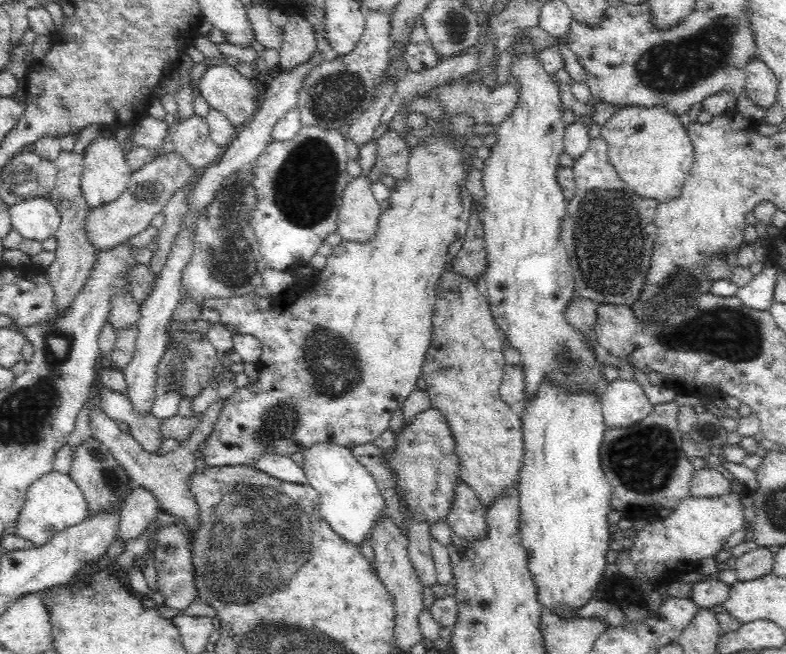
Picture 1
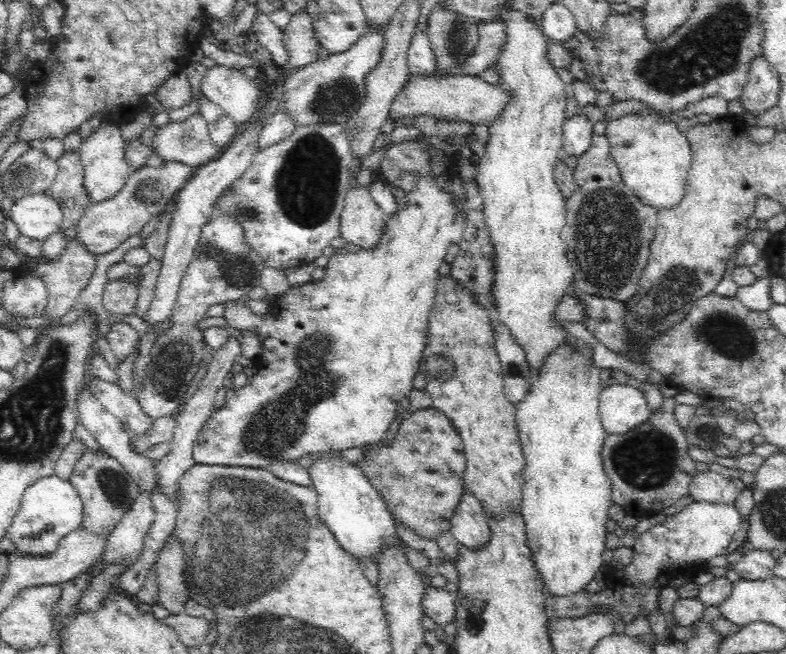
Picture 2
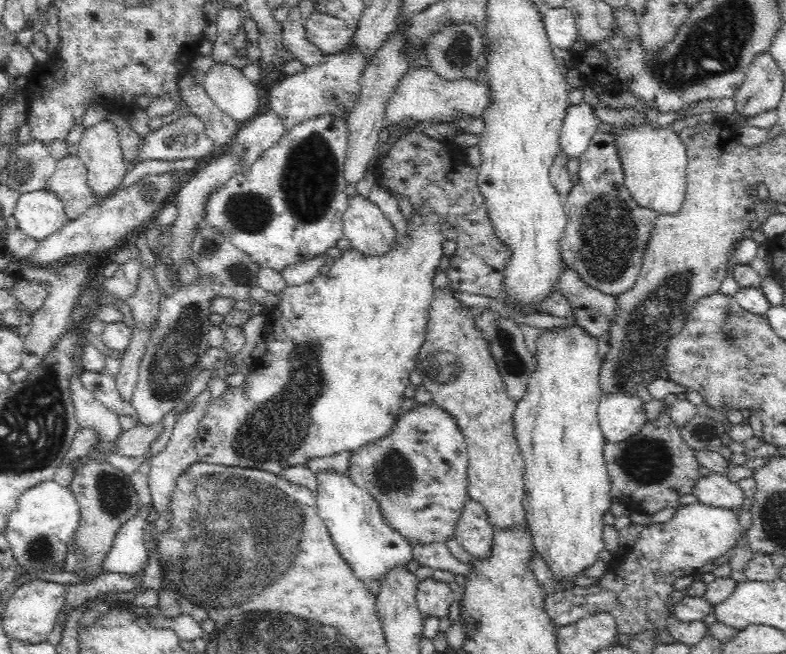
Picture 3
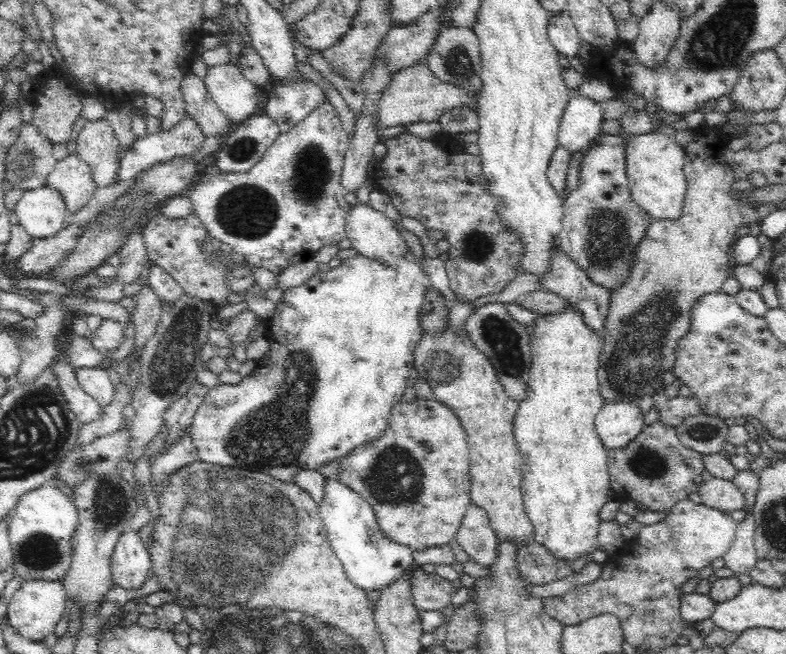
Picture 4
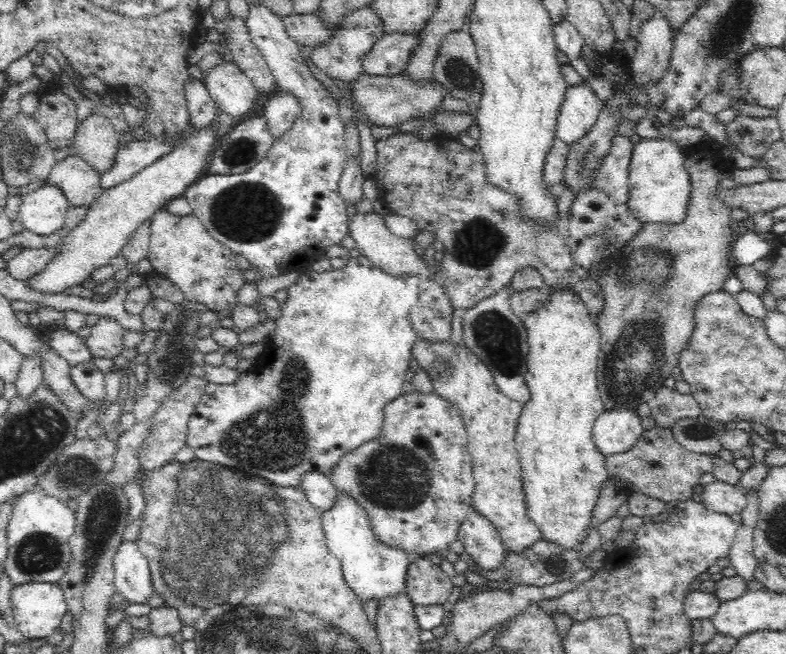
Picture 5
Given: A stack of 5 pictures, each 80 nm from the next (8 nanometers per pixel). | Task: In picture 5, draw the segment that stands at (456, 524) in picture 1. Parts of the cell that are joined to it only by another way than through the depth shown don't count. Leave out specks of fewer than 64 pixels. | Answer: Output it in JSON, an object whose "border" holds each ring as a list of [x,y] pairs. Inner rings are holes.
{"border":[[[476,510],[468,513],[458,531],[458,539],[464,544],[465,552],[483,570],[496,570],[508,553],[502,537],[494,525]]]}

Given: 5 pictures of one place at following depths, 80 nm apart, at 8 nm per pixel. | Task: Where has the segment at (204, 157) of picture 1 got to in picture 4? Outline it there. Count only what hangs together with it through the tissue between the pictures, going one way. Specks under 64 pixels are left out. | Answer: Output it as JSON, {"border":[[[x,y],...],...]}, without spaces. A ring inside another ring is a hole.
{"border":[[[188,116],[183,117],[174,128],[166,131],[156,131],[152,134],[148,133],[145,137],[137,139],[126,153],[120,154],[117,175],[114,178],[113,184],[109,186],[129,181],[144,170],[154,167],[157,163],[164,163],[175,157],[192,155],[197,150],[201,150],[204,141],[205,134],[202,132],[202,129]]]}

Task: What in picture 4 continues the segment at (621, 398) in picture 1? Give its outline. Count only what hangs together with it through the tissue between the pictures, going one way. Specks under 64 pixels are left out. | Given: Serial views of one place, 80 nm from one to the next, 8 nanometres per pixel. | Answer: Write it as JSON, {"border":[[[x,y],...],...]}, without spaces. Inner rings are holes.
{"border":[[[605,401],[595,418],[595,432],[607,449],[624,448],[644,428],[643,414],[631,401]]]}

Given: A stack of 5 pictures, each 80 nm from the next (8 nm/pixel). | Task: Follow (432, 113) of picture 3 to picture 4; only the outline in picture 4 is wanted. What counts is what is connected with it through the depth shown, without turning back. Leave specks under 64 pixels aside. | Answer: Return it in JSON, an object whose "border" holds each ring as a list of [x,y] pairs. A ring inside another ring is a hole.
{"border":[[[423,62],[415,63],[408,68],[399,69],[392,75],[388,84],[384,86],[378,104],[376,104],[376,117],[378,126],[382,129],[390,126],[409,125],[415,122],[432,122],[450,108],[466,106],[475,109],[478,98],[466,95],[458,85],[448,84],[438,80],[438,77]]]}

